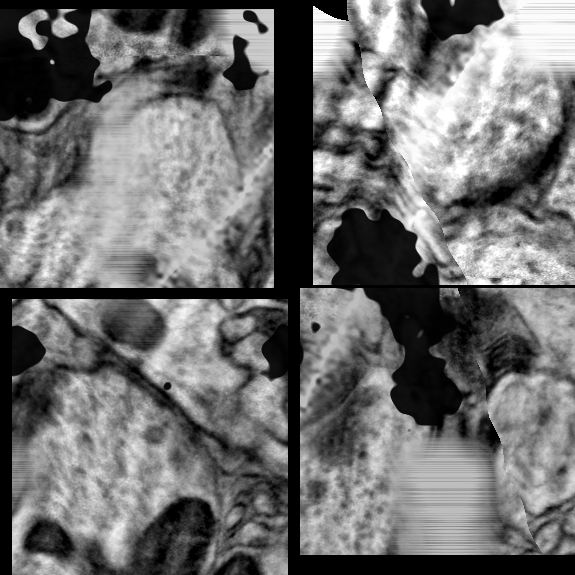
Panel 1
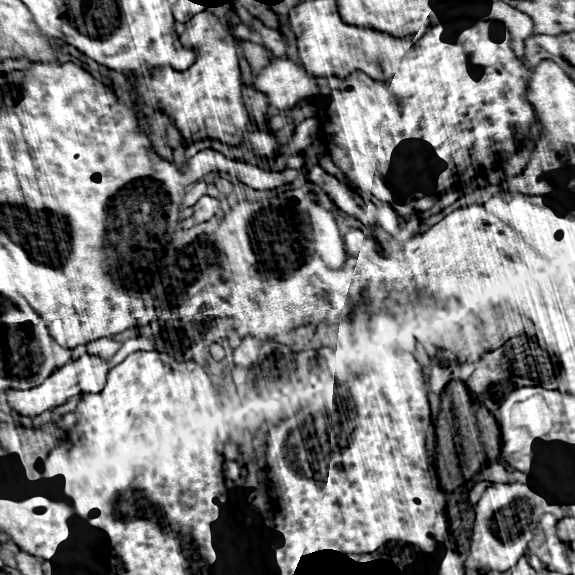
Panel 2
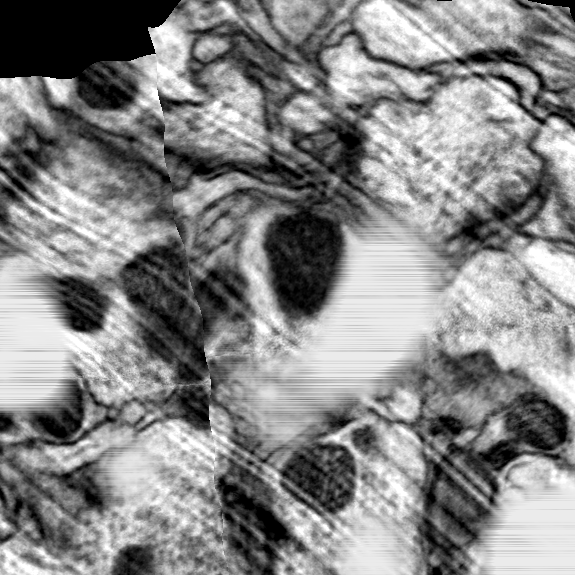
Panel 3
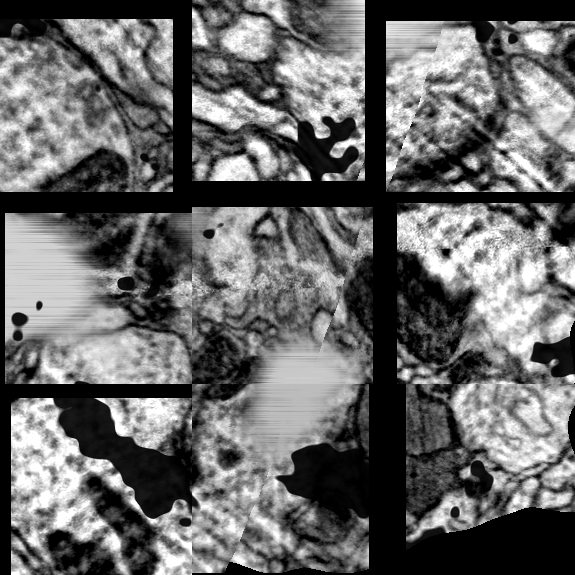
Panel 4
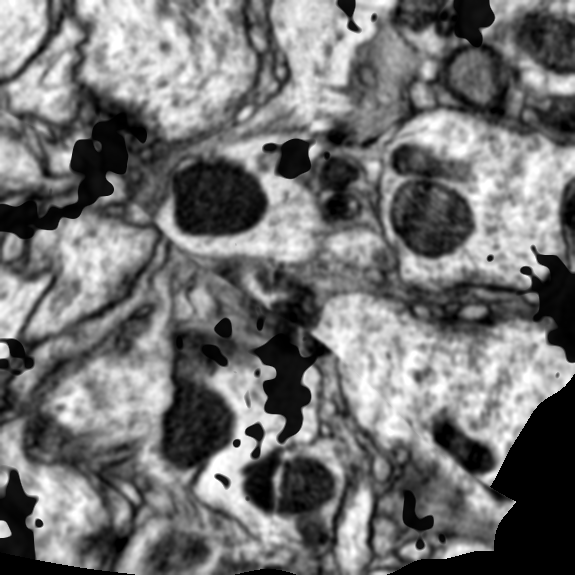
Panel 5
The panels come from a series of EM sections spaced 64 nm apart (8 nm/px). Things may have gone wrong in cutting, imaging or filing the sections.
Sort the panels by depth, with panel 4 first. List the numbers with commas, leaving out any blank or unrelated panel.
4, 1, 2, 3, 5

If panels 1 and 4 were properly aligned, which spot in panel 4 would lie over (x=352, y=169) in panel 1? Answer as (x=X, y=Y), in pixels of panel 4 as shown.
(x=238, y=105)

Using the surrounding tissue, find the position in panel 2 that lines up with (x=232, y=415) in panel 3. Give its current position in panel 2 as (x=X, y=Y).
(x=212, y=381)

